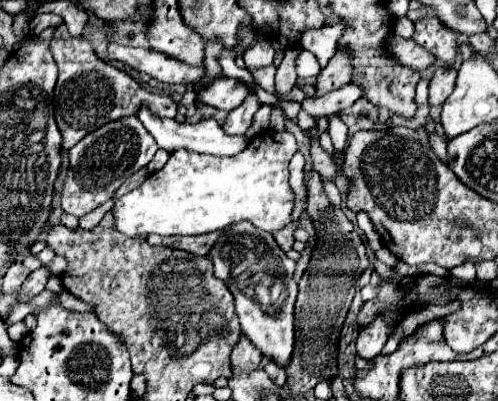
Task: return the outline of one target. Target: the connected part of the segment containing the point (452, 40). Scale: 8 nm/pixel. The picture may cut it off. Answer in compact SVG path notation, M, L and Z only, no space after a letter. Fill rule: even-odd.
M425 16L415 20L413 40L425 50L433 52L445 66L452 67L458 53L455 33L447 28L439 18Z

